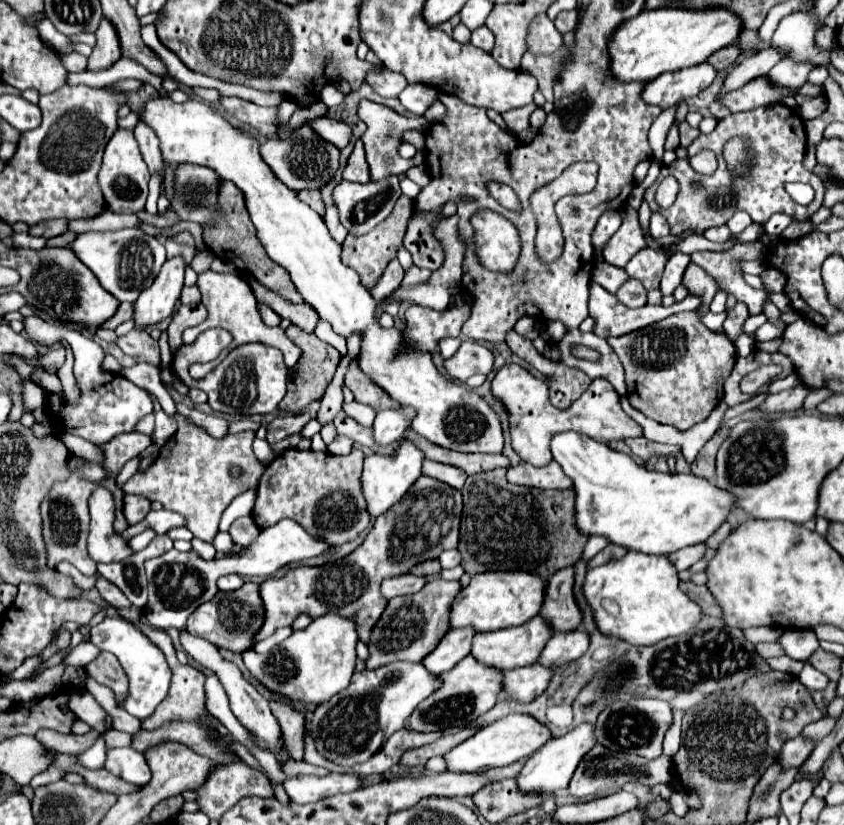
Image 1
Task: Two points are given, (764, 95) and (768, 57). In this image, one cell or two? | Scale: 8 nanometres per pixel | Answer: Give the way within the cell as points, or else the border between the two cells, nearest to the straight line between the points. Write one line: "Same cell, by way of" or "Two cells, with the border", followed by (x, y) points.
Two cells, with the border (719, 97), (740, 89), (744, 84), (753, 81), (753, 79), (766, 76)

